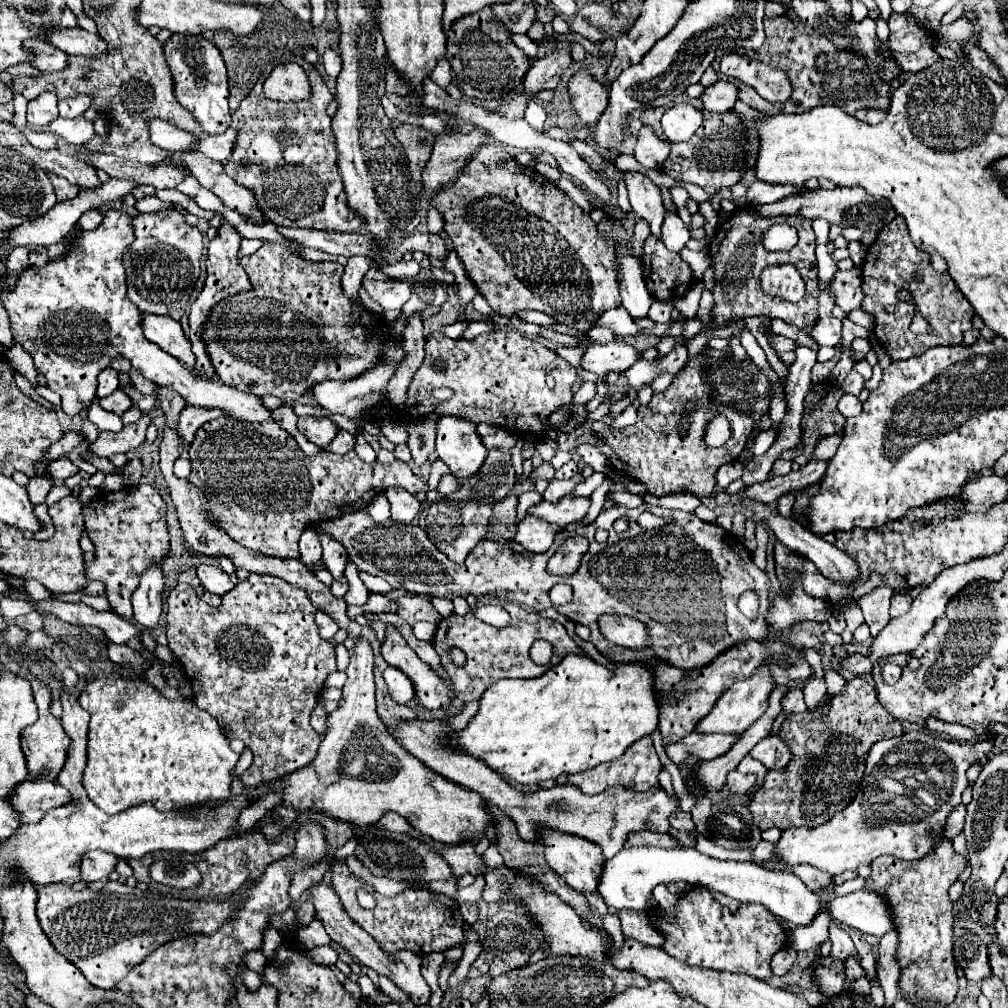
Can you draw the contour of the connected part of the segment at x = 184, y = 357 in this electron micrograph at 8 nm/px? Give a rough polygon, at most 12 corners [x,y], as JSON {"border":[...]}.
{"border":[[146,314],[150,342],[192,370],[190,340],[174,318]]}

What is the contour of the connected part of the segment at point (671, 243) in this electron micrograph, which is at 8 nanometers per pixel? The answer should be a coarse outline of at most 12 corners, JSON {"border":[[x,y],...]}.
{"border":[[666,210],[662,242],[680,252],[690,232],[676,212]]}

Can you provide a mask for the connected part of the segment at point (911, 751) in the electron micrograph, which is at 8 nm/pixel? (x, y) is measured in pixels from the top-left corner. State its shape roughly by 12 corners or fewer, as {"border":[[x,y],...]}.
{"border":[[992,740],[876,742],[854,802],[784,830],[822,872],[924,858]]}

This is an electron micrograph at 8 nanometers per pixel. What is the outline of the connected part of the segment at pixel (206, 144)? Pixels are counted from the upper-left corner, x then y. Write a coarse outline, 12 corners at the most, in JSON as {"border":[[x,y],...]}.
{"border":[[236,130],[206,136],[200,144],[204,154],[226,164],[236,144]]}

